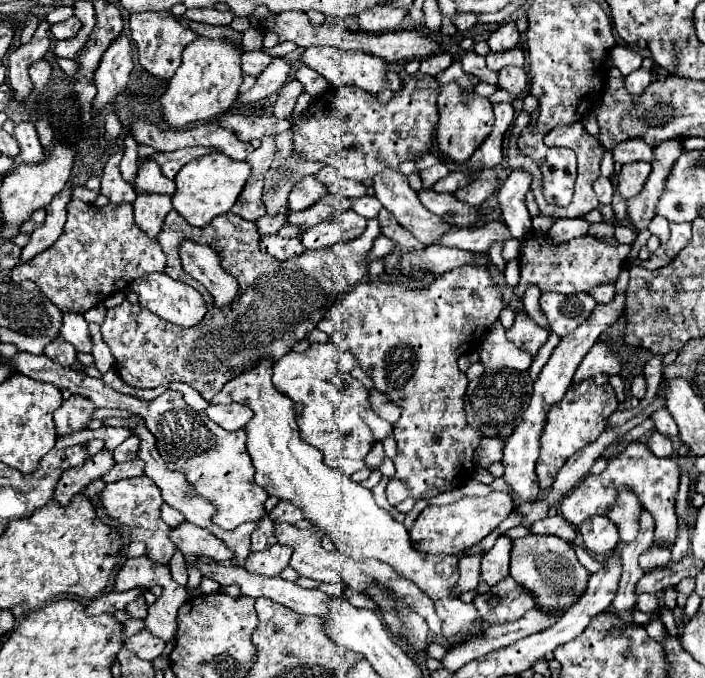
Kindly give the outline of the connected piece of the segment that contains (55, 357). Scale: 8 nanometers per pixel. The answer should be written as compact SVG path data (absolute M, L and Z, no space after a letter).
M58 337L56 341L52 341L52 343L44 349L44 355L50 357L54 363L64 365L64 367L70 367L70 365L76 361L76 349L74 349L74 345L66 343L66 341L60 339L60 337Z

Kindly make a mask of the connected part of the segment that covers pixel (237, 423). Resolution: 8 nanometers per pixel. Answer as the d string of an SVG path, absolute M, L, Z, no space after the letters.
M210 403L204 413L214 421L218 423L220 427L224 427L226 431L238 431L238 429L244 429L246 423L250 421L252 417L252 411L250 407L242 405L242 403L230 403L230 405L214 405Z

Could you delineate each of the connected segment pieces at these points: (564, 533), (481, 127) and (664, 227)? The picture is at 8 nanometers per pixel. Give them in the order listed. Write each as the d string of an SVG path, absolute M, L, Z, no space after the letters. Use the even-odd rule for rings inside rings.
M546 517L546 519L540 519L538 523L534 523L532 531L534 533L540 533L540 535L556 535L556 537L568 541L568 543L572 543L576 539L576 531L562 517Z
M446 83L440 85L438 89L438 111L440 111L440 121L438 121L438 147L442 153L448 155L452 161L466 161L472 157L472 153L480 147L480 143L490 135L490 127L494 125L494 113L492 113L492 103L486 97L462 91L458 83ZM466 95L466 101L462 97Z
M654 217L652 219L652 223L650 223L650 231L660 239L660 243L662 245L666 245L668 243L668 237L670 237L670 229L668 229L668 221L666 219L662 219L662 217Z

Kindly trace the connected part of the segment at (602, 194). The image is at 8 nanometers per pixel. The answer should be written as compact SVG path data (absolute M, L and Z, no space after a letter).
M598 177L594 183L594 191L598 195L600 203L610 203L612 201L612 183L608 177Z

